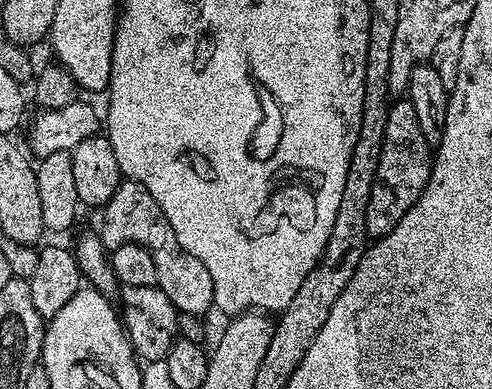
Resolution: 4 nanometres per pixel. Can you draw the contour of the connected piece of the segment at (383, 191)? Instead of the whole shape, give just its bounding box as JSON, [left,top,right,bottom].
[366,100,433,239]

